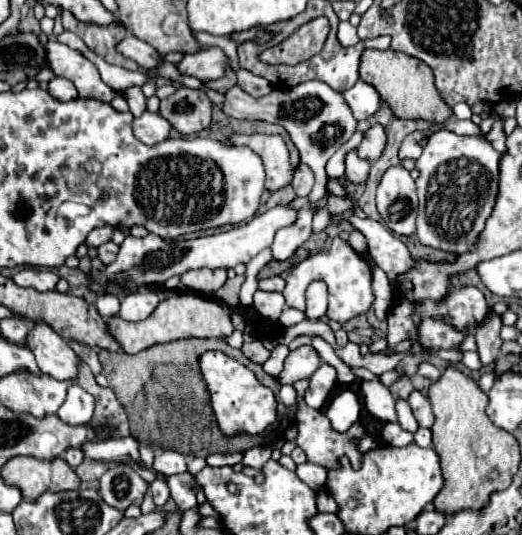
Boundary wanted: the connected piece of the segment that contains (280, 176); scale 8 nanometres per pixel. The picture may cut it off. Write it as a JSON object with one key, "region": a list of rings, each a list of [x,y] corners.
{"region":[[[251,134],[251,136],[237,136],[233,138],[233,144],[245,144],[253,152],[257,152],[263,160],[263,166],[267,170],[267,190],[277,190],[291,182],[293,168],[289,164],[289,150],[281,136],[263,136],[263,134]]]}

